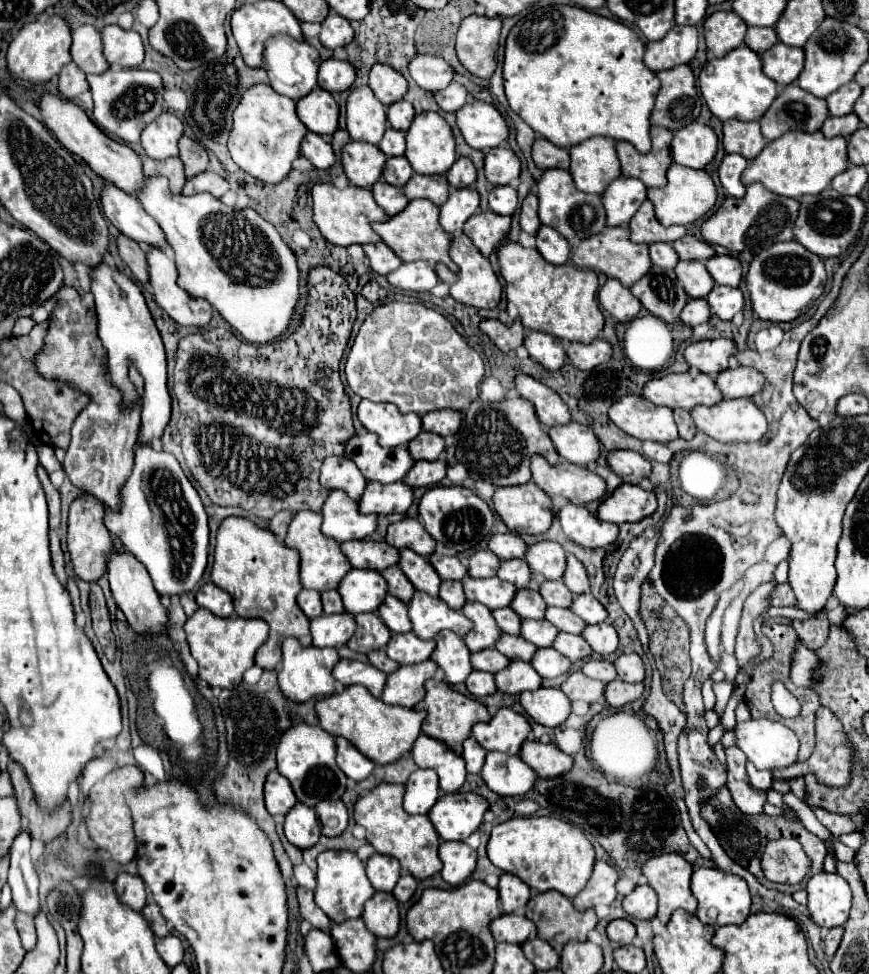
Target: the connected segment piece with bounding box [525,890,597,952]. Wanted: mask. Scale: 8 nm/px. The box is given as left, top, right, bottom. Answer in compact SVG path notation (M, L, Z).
M549 890L549 892L533 896L529 900L529 904L527 904L527 914L525 916L535 922L537 936L543 938L545 942L549 942L557 952L561 952L561 948L571 940L585 942L587 940L587 932L597 926L595 910L585 910L585 912L575 910L571 900L567 896L563 896L563 894L559 894L557 890Z

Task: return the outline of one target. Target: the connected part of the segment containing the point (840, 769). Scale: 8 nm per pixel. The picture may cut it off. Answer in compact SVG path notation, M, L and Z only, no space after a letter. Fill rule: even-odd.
M821 706L815 714L815 736L815 750L809 760L795 762L791 768L785 768L785 770L775 770L773 776L783 778L783 780L791 780L795 776L805 776L805 774L813 772L817 776L817 780L827 786L845 786L845 782L850 780L852 745L845 736L842 724L839 724L836 716L825 706Z

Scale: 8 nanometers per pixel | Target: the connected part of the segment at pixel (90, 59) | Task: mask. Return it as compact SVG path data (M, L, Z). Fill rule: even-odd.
M81 26L73 30L71 58L85 74L101 74L109 70L109 62L103 56L101 34L93 26Z

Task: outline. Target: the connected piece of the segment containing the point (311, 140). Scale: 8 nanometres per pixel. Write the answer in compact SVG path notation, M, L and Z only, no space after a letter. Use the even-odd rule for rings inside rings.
M309 132L305 136L305 142L301 142L301 154L319 170L327 170L335 164L335 152L331 148L331 142L315 132Z

